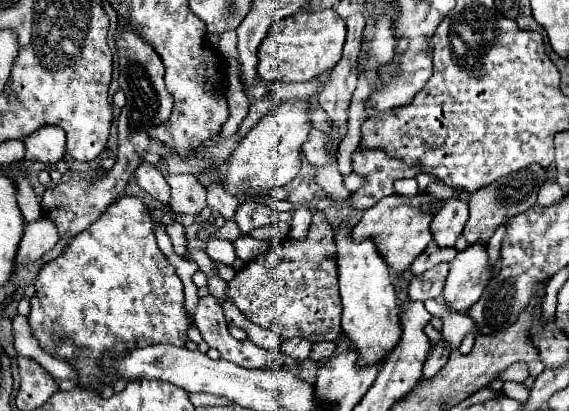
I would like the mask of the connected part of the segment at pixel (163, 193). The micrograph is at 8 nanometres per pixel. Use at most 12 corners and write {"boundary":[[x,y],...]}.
{"boundary":[[142,162],[134,178],[142,190],[168,204],[170,186],[160,170]]}

